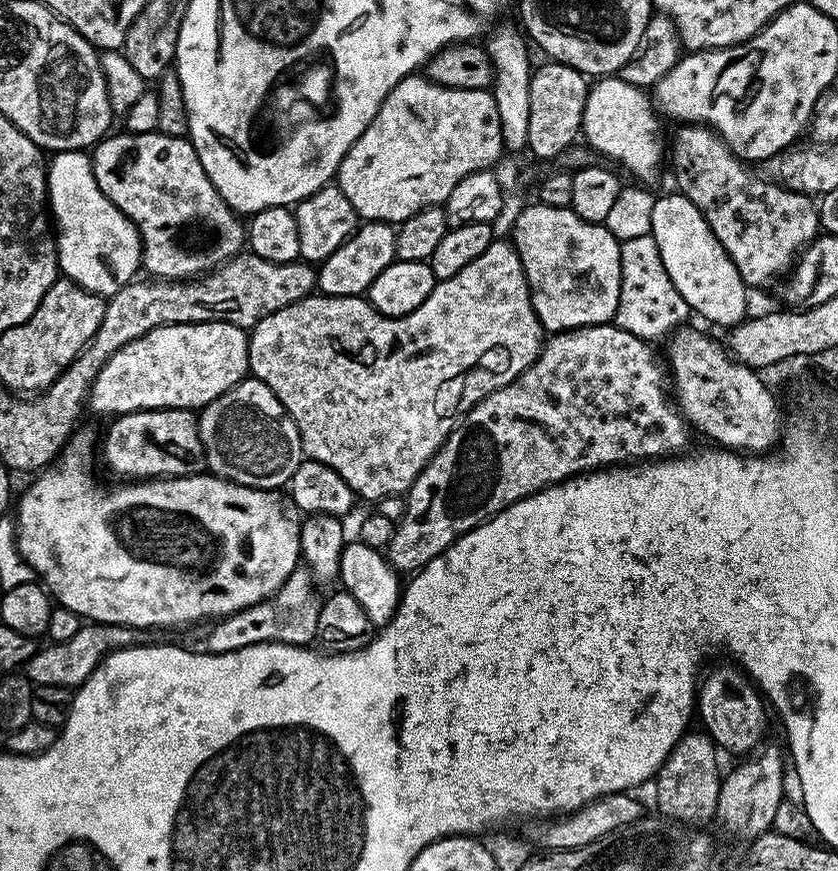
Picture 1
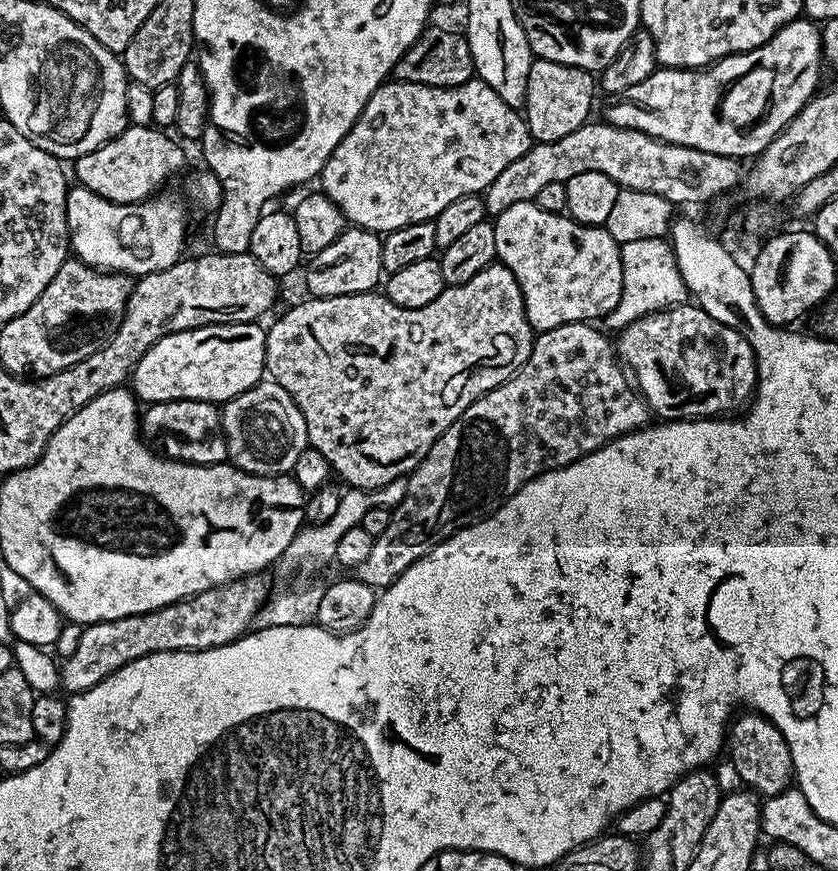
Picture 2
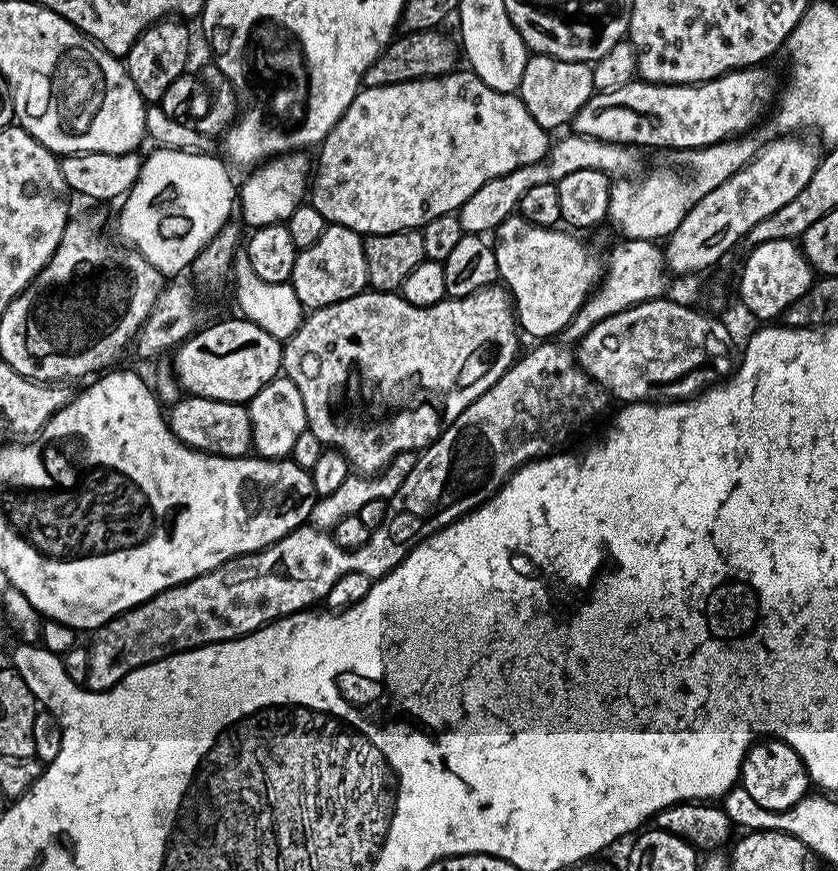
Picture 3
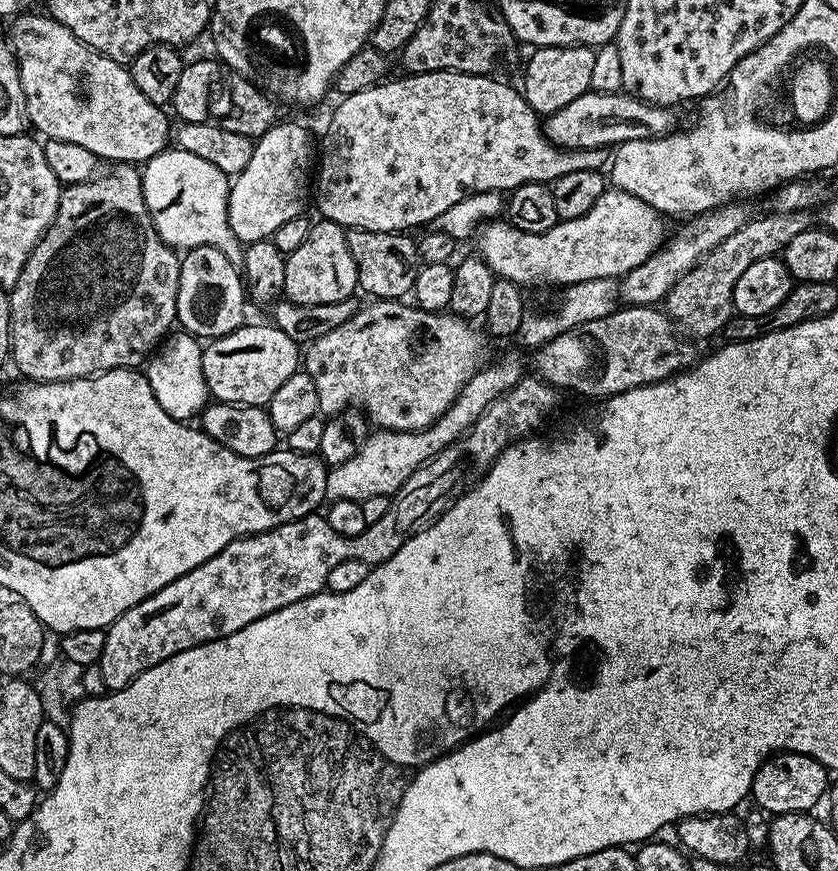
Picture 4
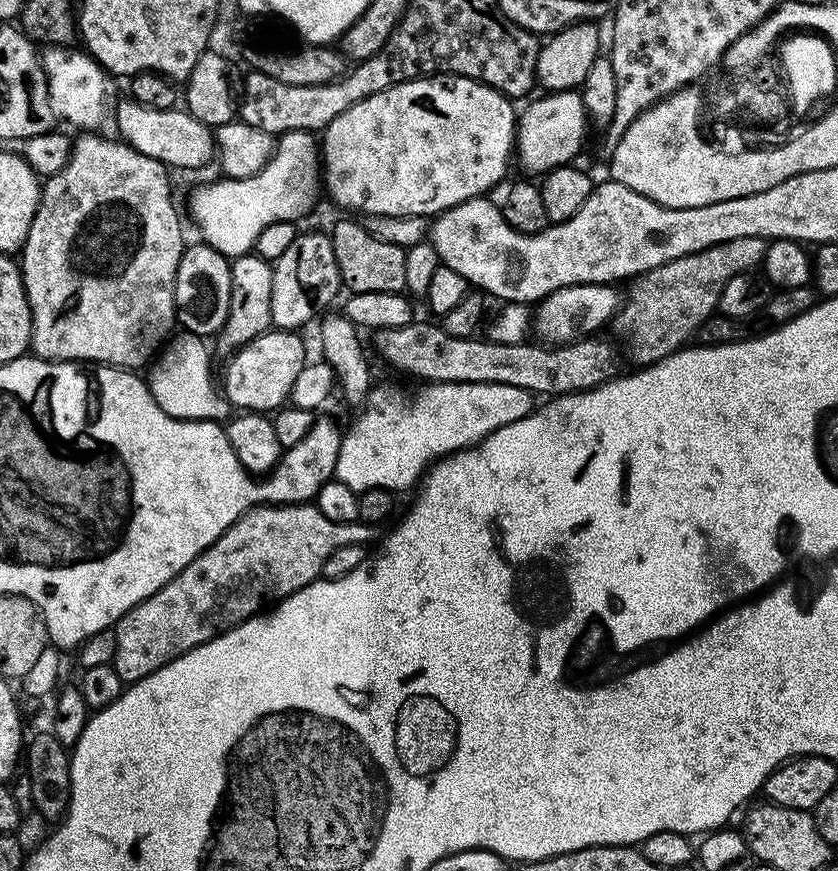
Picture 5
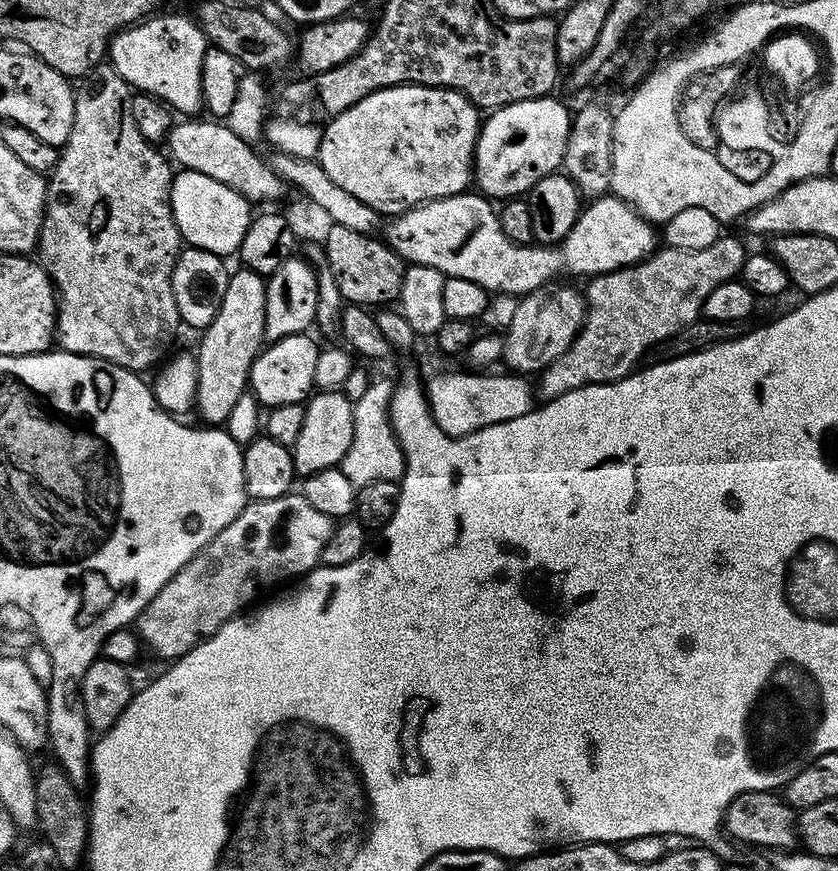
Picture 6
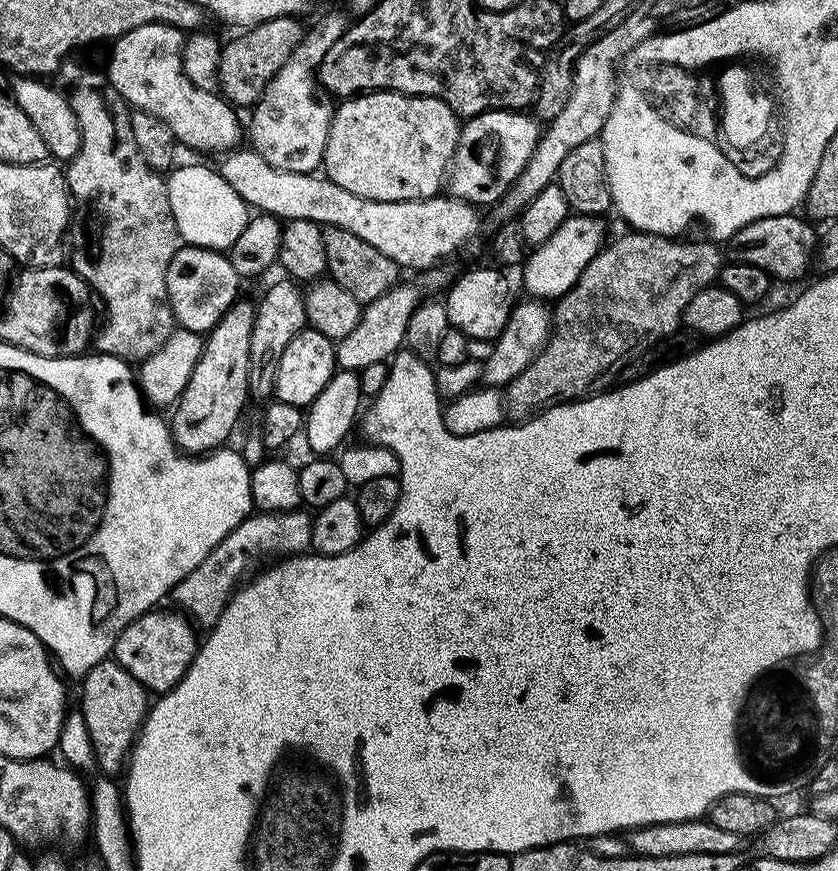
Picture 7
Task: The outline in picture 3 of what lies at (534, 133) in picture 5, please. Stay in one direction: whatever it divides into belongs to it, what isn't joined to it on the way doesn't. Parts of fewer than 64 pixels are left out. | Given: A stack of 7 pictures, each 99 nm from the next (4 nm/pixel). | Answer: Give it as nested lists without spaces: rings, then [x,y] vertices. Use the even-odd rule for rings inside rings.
[[[753,66],[701,84],[648,84],[642,79],[635,79],[631,84],[609,92],[593,92],[592,97],[578,110],[572,119],[571,131],[578,136],[589,136],[615,144],[626,144],[647,148],[680,148],[691,150],[705,148],[723,140],[740,138],[747,128],[752,128],[764,116],[768,103],[772,100],[772,76],[767,67]]]

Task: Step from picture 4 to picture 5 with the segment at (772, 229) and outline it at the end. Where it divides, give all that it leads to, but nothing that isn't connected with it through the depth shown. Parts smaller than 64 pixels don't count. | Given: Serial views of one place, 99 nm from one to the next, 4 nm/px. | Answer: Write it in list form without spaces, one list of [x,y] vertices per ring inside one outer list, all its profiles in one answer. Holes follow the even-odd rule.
[[[734,238],[734,242],[722,242],[701,252],[674,258],[654,270],[635,277],[627,285],[629,286],[628,296],[626,292],[614,317],[614,325],[616,324],[616,332],[624,339],[624,344],[628,347],[628,352],[632,355],[636,366],[657,364],[658,361],[666,359],[673,352],[679,352],[685,347],[691,341],[688,339],[691,336],[693,339],[702,325],[719,309],[720,295],[726,282],[730,282],[730,278],[738,274],[751,273],[763,265],[765,247],[766,242],[762,238]]]

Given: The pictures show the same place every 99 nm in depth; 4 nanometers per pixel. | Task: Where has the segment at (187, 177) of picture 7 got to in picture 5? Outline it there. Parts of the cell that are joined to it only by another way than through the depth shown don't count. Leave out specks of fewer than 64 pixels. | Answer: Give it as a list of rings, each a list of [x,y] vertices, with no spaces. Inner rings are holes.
[[[285,132],[279,137],[276,145],[275,153],[268,165],[264,167],[258,174],[254,174],[250,178],[242,178],[241,180],[229,180],[227,178],[219,178],[213,184],[204,184],[196,193],[192,196],[192,216],[196,219],[196,224],[200,227],[203,243],[208,244],[214,250],[218,250],[222,255],[229,258],[235,258],[237,256],[249,255],[255,249],[256,239],[258,234],[262,234],[262,230],[266,230],[266,226],[270,226],[274,222],[279,220],[291,220],[295,221],[297,217],[305,217],[318,203],[318,196],[316,196],[316,180],[318,184],[318,140],[311,132]]]

